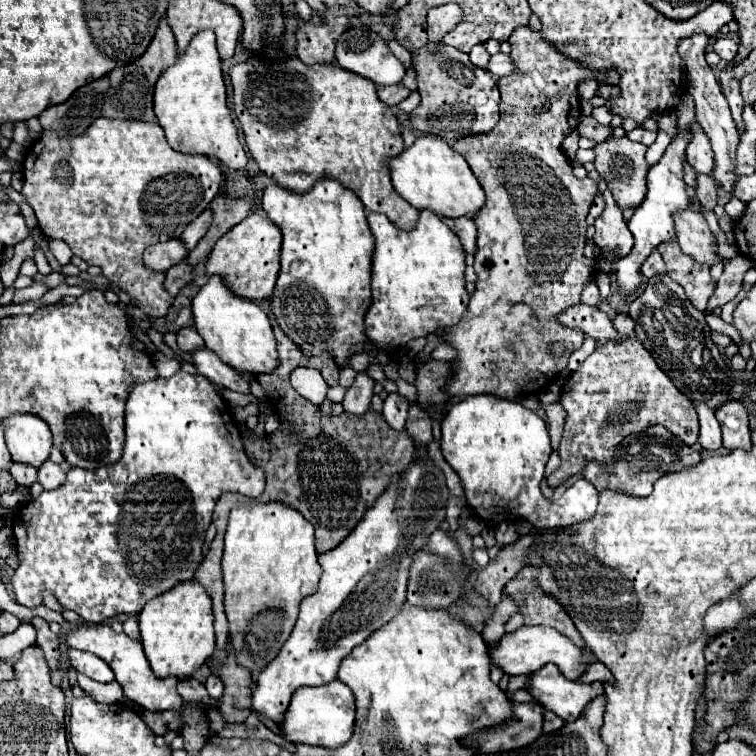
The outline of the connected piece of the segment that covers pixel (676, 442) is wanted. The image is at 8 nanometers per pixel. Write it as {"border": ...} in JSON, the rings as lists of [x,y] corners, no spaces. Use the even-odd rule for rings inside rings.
{"border":[[[651,426],[643,438],[623,444],[621,454],[615,460],[615,468],[601,468],[597,462],[589,462],[583,470],[585,480],[589,480],[601,493],[605,488],[607,490],[617,490],[617,492],[627,492],[629,496],[649,496],[653,492],[655,480],[659,476],[665,476],[669,472],[679,472],[683,468],[699,464],[699,452],[695,452],[691,446],[685,446],[677,436],[667,432],[663,426]]]}

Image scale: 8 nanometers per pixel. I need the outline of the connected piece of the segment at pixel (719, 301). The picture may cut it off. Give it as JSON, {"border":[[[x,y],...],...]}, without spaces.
{"border":[[[737,256],[733,260],[729,260],[723,268],[723,274],[717,282],[717,288],[715,292],[711,294],[709,298],[709,304],[707,304],[707,312],[713,312],[713,308],[717,306],[723,306],[729,298],[727,296],[737,296],[737,292],[741,290],[741,282],[743,282],[743,274],[751,268],[751,260],[745,258],[745,256]]]}

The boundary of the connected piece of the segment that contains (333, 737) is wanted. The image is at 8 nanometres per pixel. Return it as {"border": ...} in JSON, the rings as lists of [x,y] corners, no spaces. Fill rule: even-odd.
{"border":[[[333,680],[331,684],[323,684],[319,688],[299,688],[293,694],[293,700],[287,708],[287,716],[283,716],[283,724],[279,724],[279,728],[287,742],[337,748],[351,738],[353,724],[355,696],[351,688],[345,686],[341,680]]]}

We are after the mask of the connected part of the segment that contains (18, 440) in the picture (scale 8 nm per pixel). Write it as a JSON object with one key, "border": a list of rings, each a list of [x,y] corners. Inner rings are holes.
{"border":[[[13,414],[3,418],[3,426],[13,462],[39,468],[49,458],[53,446],[51,430],[41,418],[31,414]]]}

